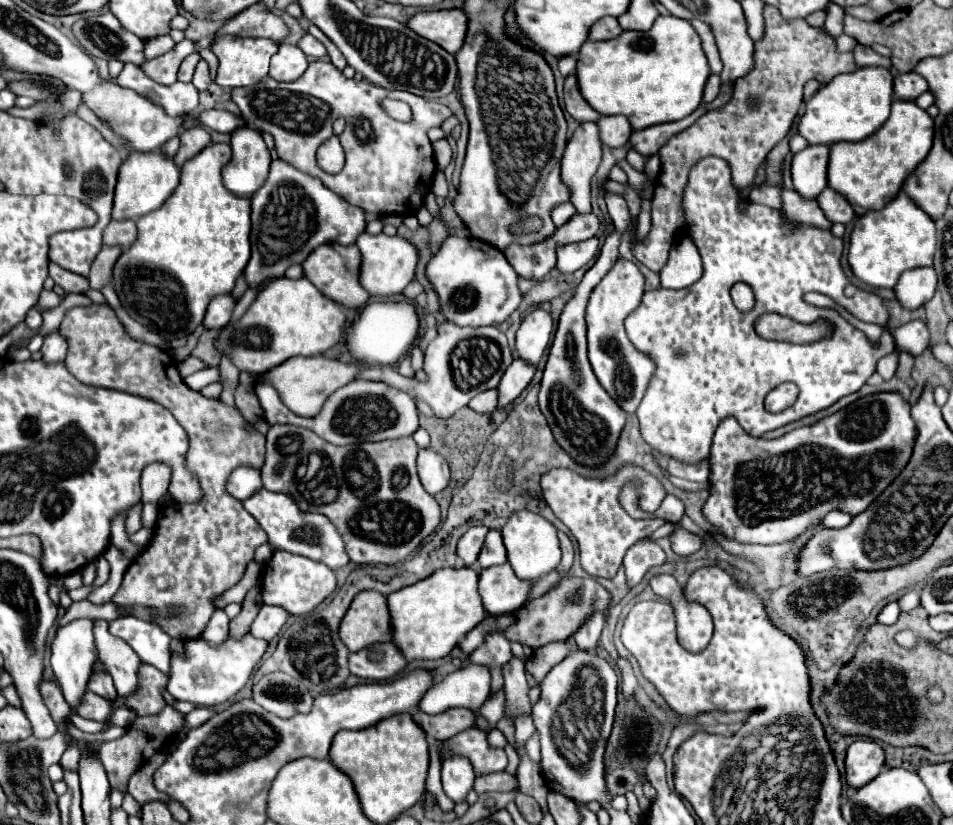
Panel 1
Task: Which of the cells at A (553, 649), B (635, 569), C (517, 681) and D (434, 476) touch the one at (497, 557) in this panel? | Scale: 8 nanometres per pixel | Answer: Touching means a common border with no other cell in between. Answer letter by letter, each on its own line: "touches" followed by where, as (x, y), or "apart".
A: apart
B: apart
C: apart
D: apart

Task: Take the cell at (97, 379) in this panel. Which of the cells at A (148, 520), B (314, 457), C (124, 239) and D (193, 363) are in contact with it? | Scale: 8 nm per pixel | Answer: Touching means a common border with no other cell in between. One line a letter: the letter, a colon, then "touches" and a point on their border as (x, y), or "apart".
A: touches (156, 517)
B: touches (264, 452)
C: apart
D: touches (178, 372)

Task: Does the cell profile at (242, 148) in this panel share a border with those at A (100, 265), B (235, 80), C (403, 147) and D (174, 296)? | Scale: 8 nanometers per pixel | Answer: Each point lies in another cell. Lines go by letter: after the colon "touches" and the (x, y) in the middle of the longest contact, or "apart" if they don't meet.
A: apart
B: apart
C: touches (251, 128)
D: touches (222, 179)

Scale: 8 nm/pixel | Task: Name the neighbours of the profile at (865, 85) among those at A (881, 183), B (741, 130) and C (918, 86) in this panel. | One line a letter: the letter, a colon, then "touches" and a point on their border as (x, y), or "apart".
A: touches (870, 135)
B: touches (837, 75)
C: touches (892, 88)

